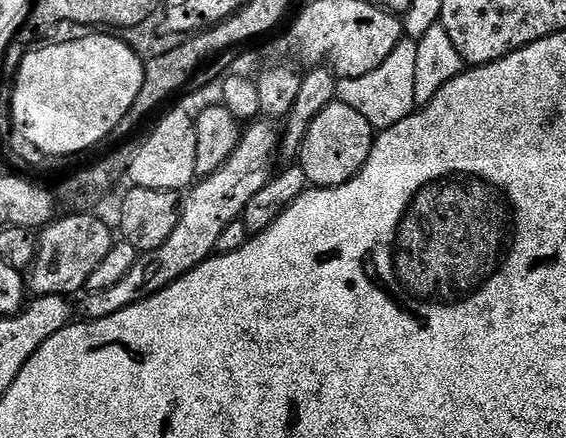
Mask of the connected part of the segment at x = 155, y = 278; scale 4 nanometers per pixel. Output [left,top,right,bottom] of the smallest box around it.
[78,121,281,320]

